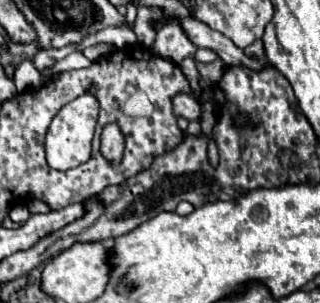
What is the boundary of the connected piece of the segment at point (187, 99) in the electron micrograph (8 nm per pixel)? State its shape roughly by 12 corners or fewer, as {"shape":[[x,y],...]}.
{"shape":[[175,94],[173,110],[199,120],[201,106],[191,94]]}

